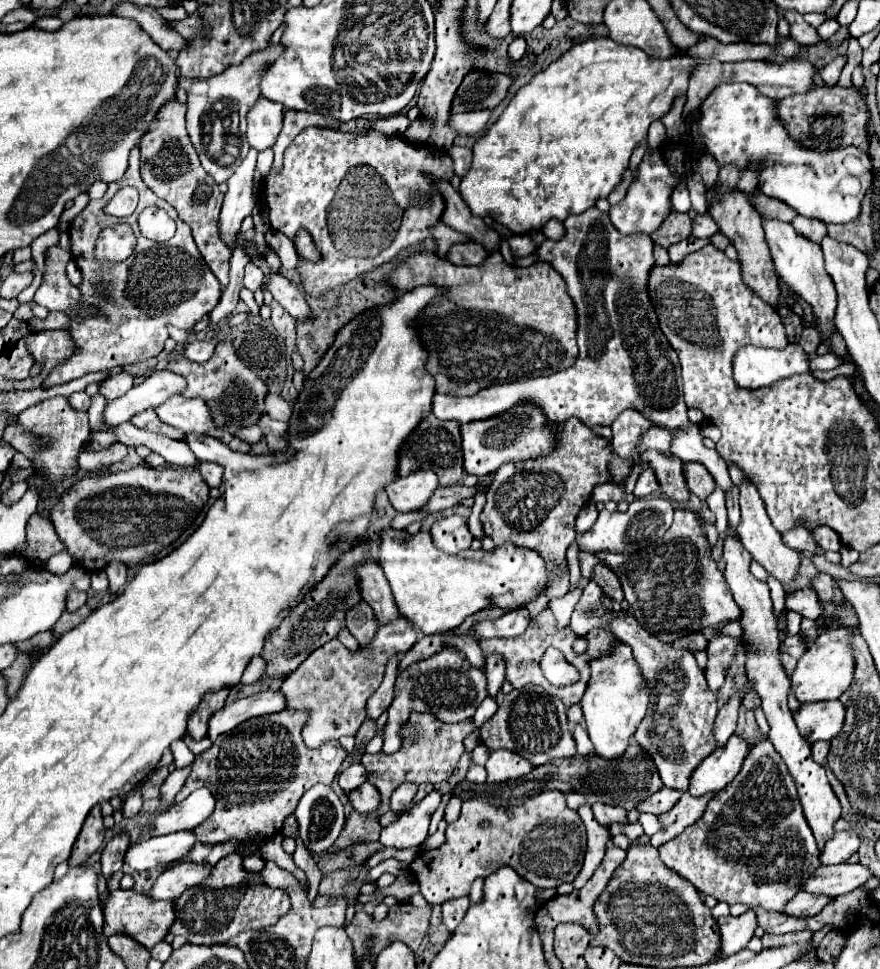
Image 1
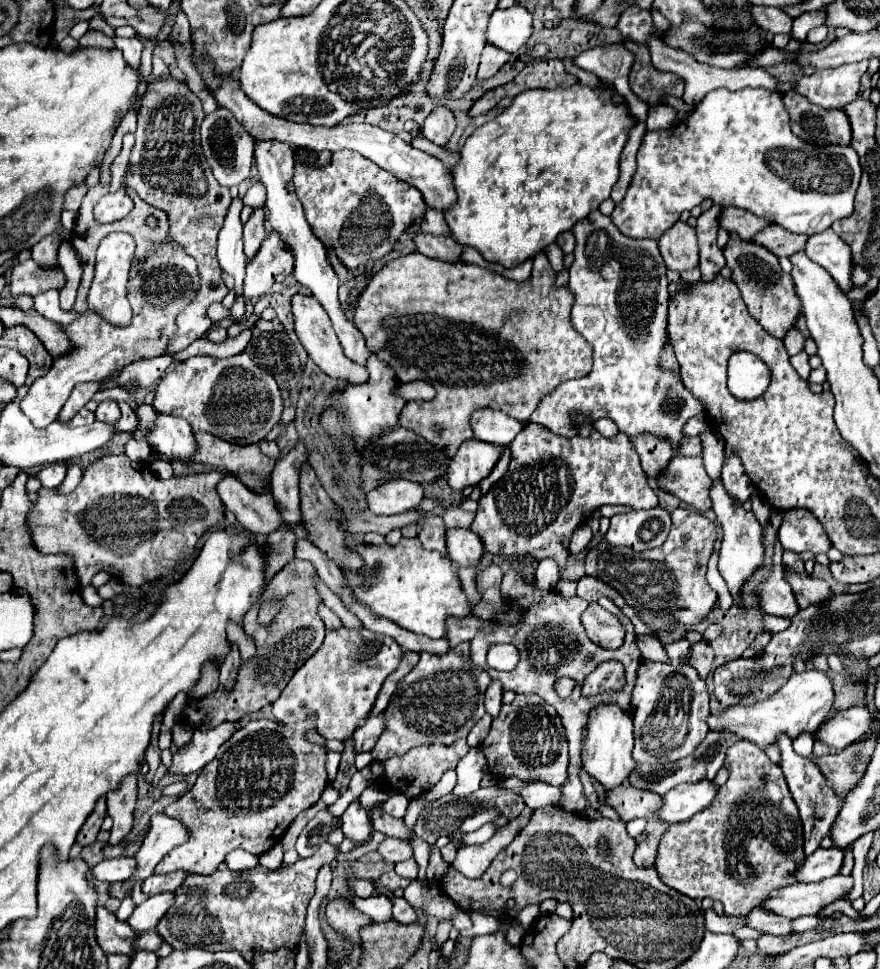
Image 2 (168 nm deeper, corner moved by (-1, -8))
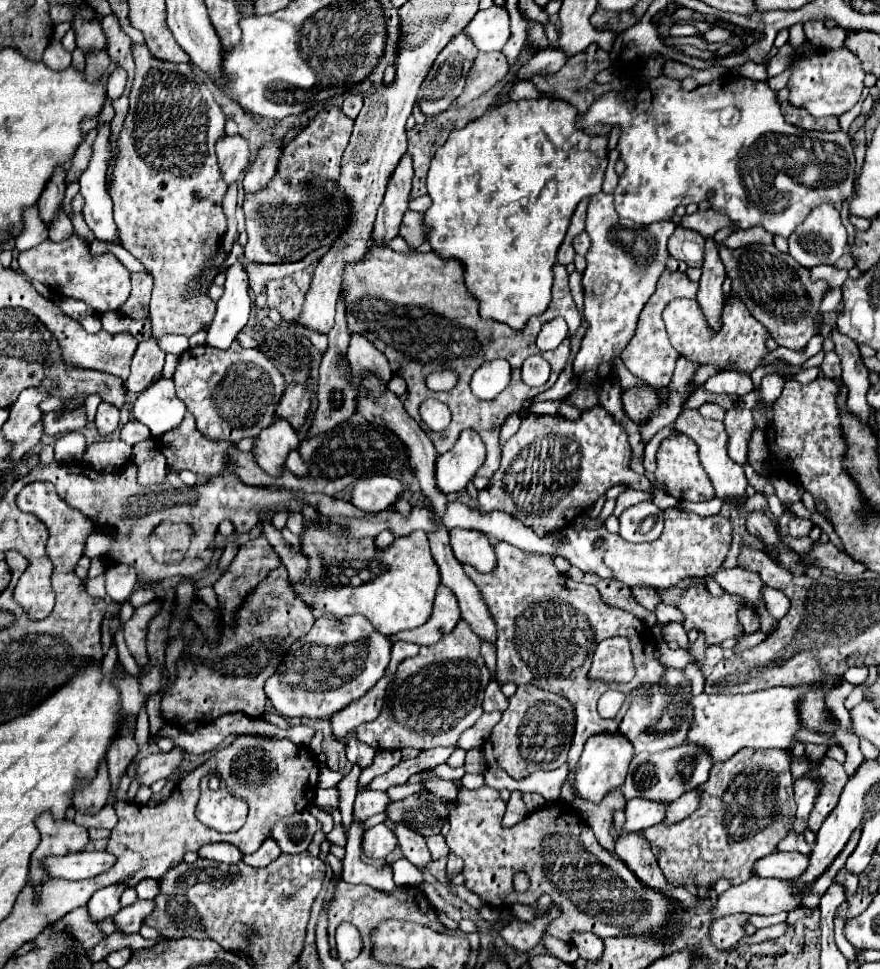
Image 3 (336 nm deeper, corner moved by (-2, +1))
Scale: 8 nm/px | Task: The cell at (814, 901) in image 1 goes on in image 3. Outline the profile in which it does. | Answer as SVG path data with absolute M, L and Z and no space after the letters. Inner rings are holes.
M727 915L725 919L713 921L709 929L713 945L721 951L731 949L745 935L743 923L747 923L747 915Z

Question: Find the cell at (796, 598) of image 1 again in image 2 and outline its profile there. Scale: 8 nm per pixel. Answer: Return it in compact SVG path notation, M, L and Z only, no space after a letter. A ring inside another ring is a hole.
M776 540L774 546L774 555L772 559L772 576L768 582L758 590L760 594L760 606L766 614L772 616L784 616L784 618L794 618L800 612L800 606L796 602L796 596L784 578L784 568L782 564L783 548Z

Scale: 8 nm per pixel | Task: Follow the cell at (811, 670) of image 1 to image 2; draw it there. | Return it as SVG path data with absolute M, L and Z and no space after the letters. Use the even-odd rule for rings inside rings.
M804 670L800 674L792 674L788 682L768 700L754 706L730 706L722 716L710 716L708 726L710 730L734 732L738 738L746 738L764 750L766 746L774 744L780 734L796 738L800 732L814 732L832 710L834 698L834 684L826 672Z

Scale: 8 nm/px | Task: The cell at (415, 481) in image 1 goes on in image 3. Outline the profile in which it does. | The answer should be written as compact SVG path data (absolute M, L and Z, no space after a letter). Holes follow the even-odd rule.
M363 477L355 483L349 493L349 503L367 513L379 513L385 507L393 505L393 501L401 493L401 481L395 477Z

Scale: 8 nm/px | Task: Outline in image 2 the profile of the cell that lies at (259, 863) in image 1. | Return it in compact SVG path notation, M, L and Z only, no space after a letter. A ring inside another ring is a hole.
M234 850L226 856L224 860L228 864L228 868L232 870L248 870L248 868L254 868L258 866L258 856L250 854L250 852L244 852L244 850Z

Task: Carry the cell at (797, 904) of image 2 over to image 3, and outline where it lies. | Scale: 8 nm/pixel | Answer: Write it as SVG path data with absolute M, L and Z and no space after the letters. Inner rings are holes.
M749 879L741 885L733 885L729 891L721 893L711 907L713 919L721 919L733 913L755 913L773 915L781 911L793 911L799 907L805 891L801 895L789 895L791 881L779 879Z

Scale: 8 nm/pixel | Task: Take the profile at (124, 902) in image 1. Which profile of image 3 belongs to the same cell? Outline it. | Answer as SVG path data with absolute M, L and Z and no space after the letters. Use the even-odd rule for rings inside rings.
M79 907L59 921L53 923L53 931L65 931L69 937L73 937L77 943L81 943L83 949L95 947L105 935L99 931L95 923L89 923L89 915L85 915L85 907Z

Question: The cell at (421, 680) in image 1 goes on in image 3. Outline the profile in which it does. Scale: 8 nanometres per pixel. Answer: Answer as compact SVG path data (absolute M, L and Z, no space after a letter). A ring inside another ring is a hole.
M465 621L443 635L435 645L421 647L421 651L399 663L393 681L385 693L385 705L379 717L355 729L359 741L373 749L433 749L451 747L459 735L473 727L483 715L483 691L489 683L489 671L479 653L481 641L469 631Z

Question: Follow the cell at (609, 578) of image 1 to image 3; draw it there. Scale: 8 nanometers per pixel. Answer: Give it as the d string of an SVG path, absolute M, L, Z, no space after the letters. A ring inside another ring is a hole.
M569 567L567 575L573 581L583 581L583 583L591 583L597 587L597 591L603 595L605 603L611 607L619 607L623 611L635 613L641 621L645 621L647 625L655 625L657 619L651 611L647 611L645 607L641 607L633 597L629 587L625 587L623 583L617 583L615 579L597 579L597 575L585 575L583 571L577 571L577 567Z

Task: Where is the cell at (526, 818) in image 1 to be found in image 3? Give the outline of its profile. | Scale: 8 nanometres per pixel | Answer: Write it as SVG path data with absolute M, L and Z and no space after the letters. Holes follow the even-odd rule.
M479 787L479 789L459 789L457 795L457 807L449 813L451 829L447 833L447 845L453 855L461 857L465 861L463 875L465 875L465 887L477 893L485 905L491 907L511 907L513 903L523 903L533 907L537 917L543 917L549 913L549 909L537 909L537 901L541 895L551 897L551 907L559 907L561 915L549 923L549 931L553 937L569 941L569 931L593 931L595 935L605 937L617 937L617 935L641 935L649 931L665 931L667 943L671 941L673 933L677 931L677 919L679 919L679 905L673 899L663 897L661 893L653 889L645 889L635 875L625 867L623 861L613 859L605 849L599 847L593 831L589 827L583 827L577 819L575 811L569 805L563 805L563 801L557 801L553 805L547 805L543 809L533 811L527 815L521 823L517 823L511 829L501 827L503 817L503 801L493 787ZM515 873L527 873L531 885L525 893L517 893L513 887Z

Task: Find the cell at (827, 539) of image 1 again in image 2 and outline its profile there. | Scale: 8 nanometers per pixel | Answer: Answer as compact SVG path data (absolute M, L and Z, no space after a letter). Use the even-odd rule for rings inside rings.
M804 508L784 514L778 540L784 550L792 550L796 554L806 550L812 554L826 554L832 548L824 526Z

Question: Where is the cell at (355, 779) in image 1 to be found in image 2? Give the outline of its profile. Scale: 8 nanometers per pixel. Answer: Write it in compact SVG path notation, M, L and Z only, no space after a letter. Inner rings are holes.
M358 798L342 814L342 830L344 830L344 834L348 838L358 840L358 842L364 842L370 836L372 824L368 820L368 812L360 808L360 800Z

